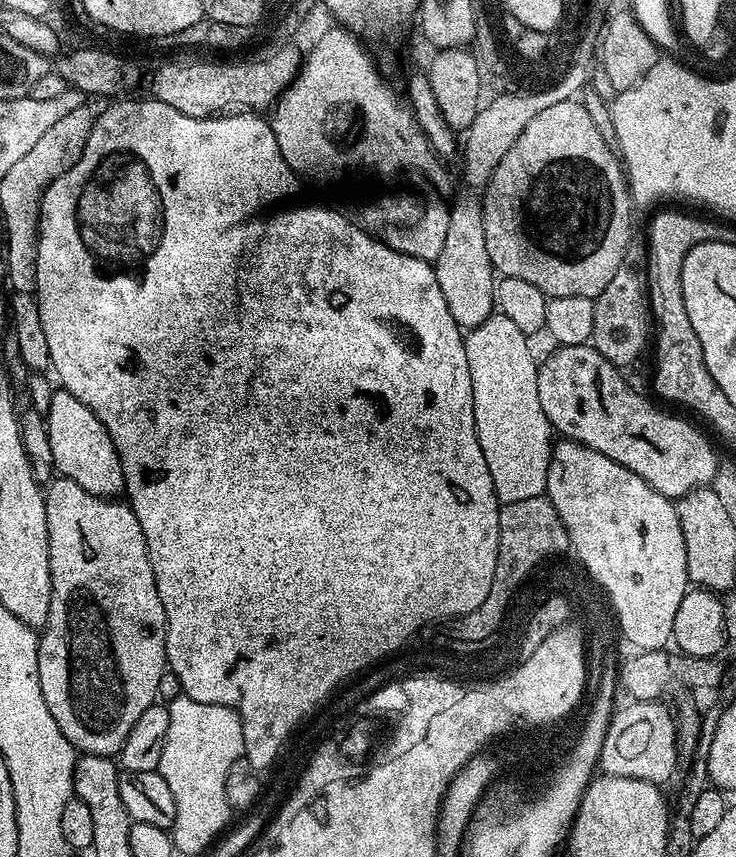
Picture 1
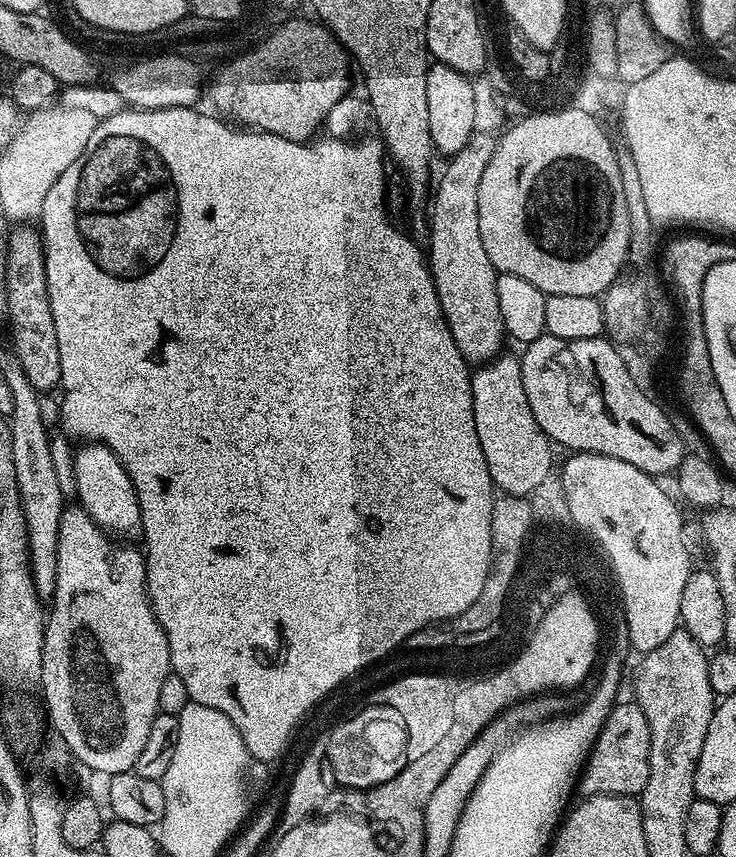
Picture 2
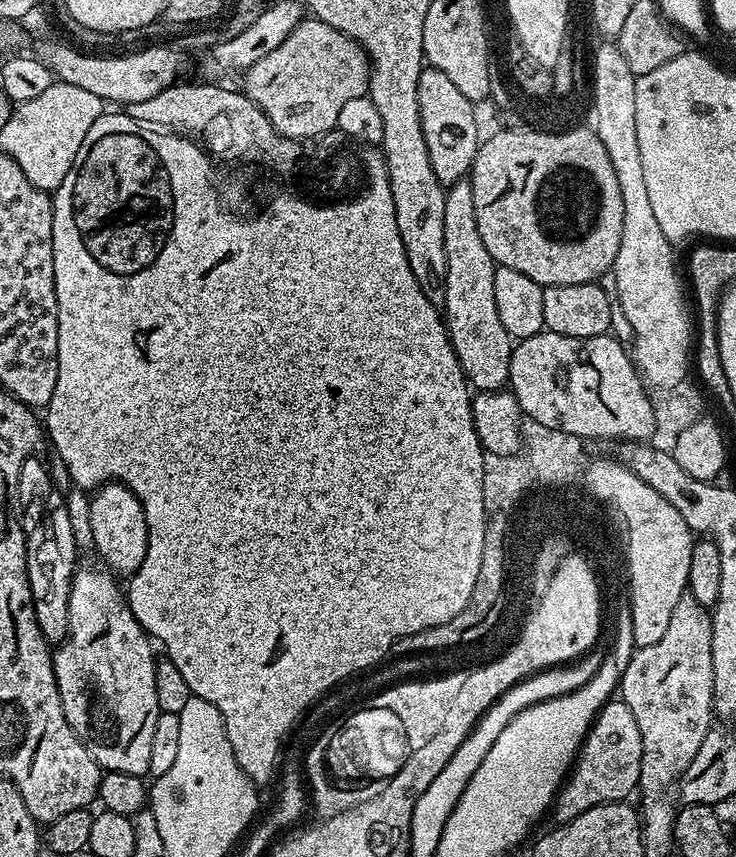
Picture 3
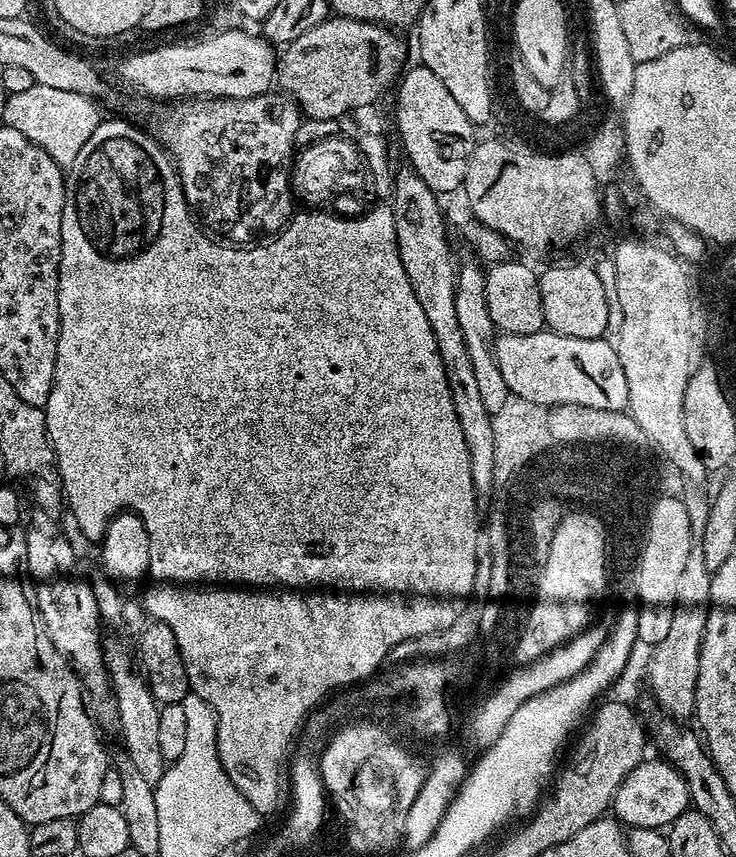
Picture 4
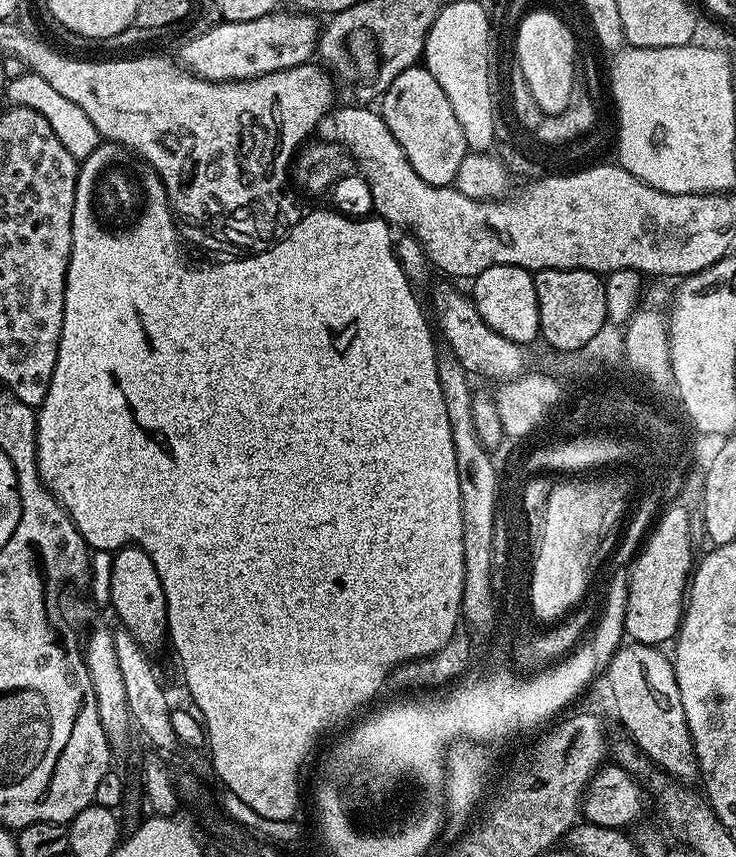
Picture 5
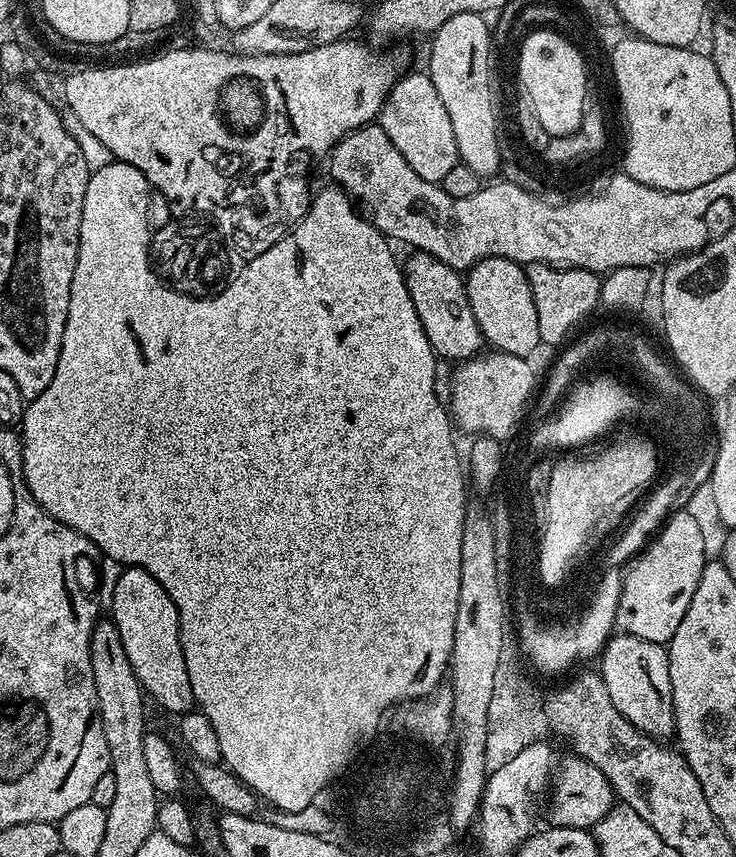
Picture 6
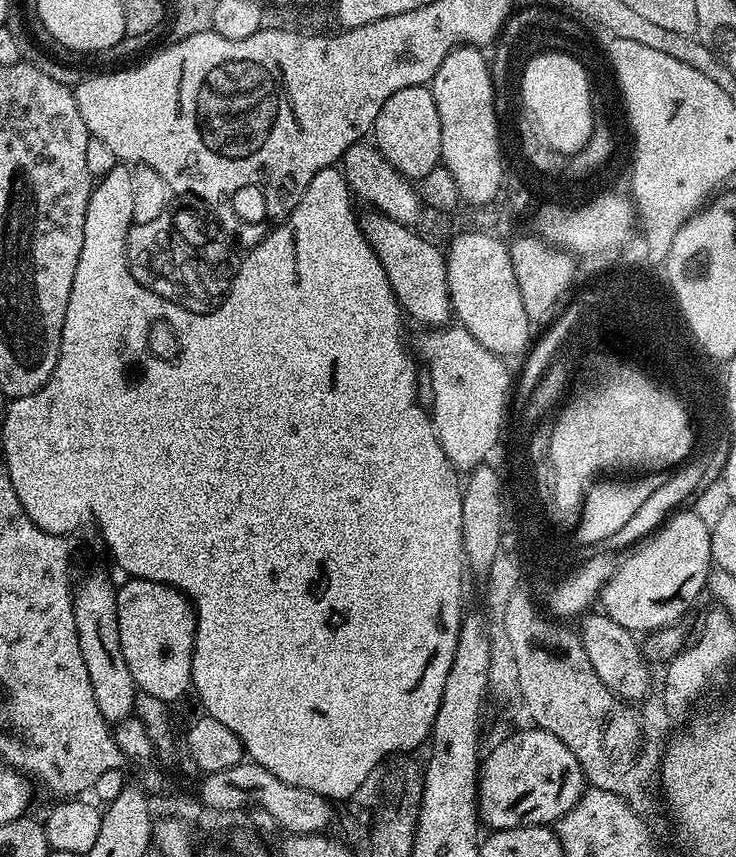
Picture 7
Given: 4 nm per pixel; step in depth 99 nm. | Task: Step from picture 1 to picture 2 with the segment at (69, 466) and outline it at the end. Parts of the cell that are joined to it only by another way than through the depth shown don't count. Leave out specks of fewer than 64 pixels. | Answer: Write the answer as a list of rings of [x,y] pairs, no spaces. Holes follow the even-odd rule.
[[[84,442],[75,449],[73,458],[74,480],[77,483],[75,499],[79,507],[90,514],[90,518],[105,532],[116,538],[141,535],[142,510],[138,506],[138,494],[130,474],[122,466],[120,459],[104,444]]]

